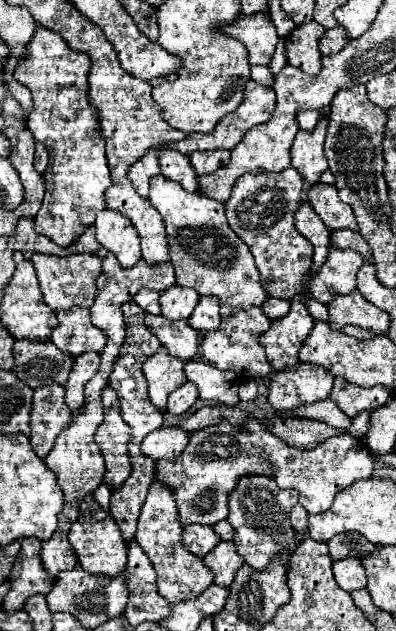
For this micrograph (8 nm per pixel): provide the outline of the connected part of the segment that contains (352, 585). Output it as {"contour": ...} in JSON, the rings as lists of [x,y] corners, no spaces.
{"contour":[[[345,558],[345,560],[333,562],[332,570],[337,584],[345,592],[352,593],[353,590],[365,588],[367,585],[365,570],[359,560]]]}

